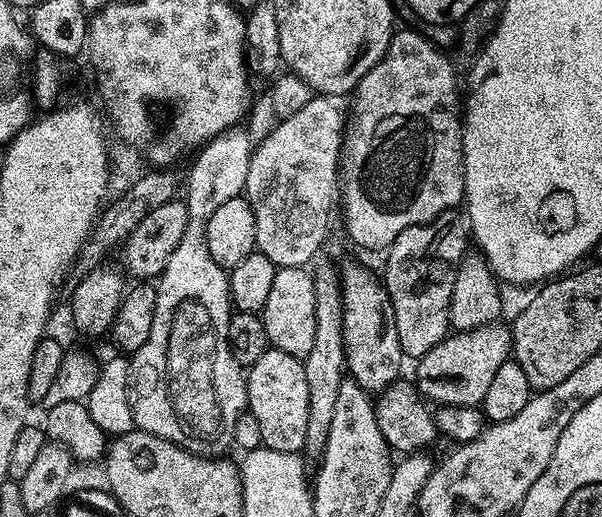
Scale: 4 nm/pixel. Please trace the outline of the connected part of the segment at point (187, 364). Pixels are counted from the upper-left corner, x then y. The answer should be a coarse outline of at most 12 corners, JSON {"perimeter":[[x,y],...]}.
{"perimeter":[[253,145],[194,153],[185,234],[130,357],[140,432],[219,458],[248,411],[228,269],[207,223]]}

